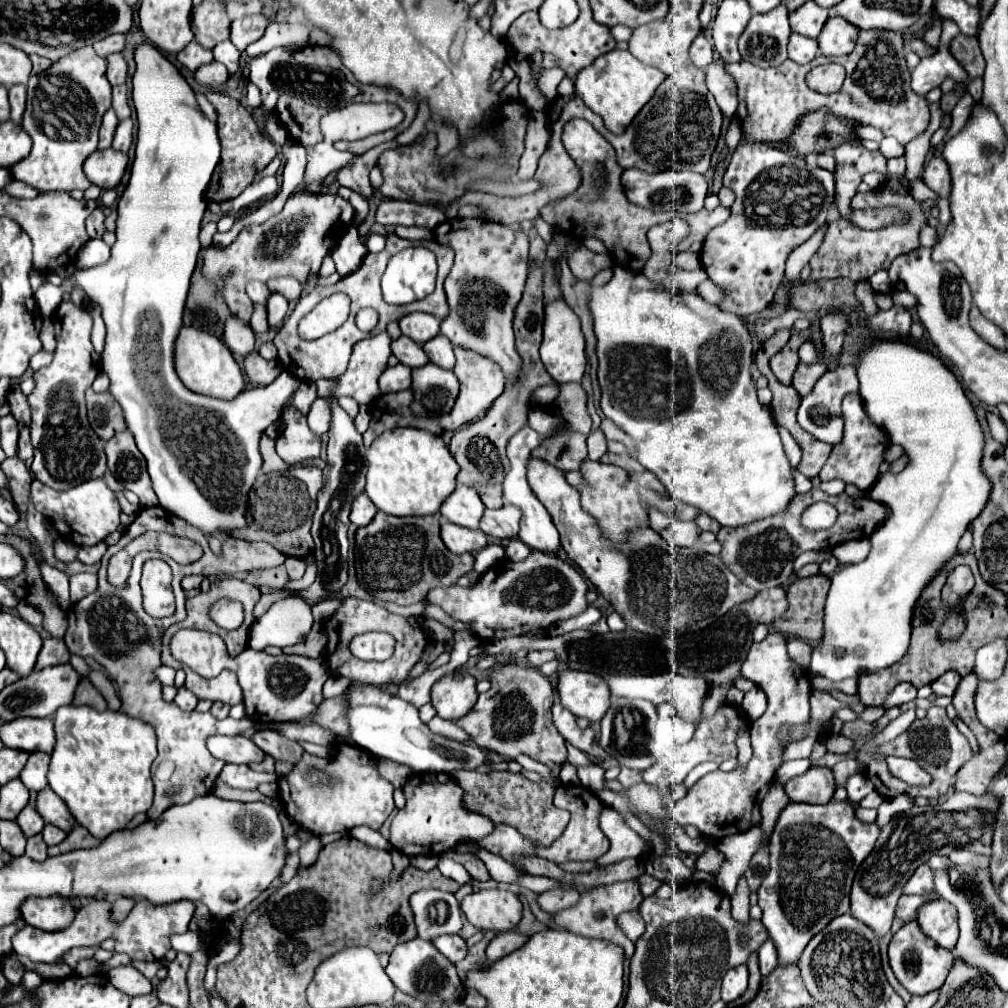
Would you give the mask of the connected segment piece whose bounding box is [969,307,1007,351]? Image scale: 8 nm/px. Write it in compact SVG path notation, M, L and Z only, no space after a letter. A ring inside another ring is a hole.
M977 307L971 309L971 313L969 313L969 323L971 323L973 331L975 331L983 341L987 341L991 347L995 347L995 349L999 349L999 351L1005 351L1005 341L1007 341L1005 333L1003 333L997 325L993 325L991 321L987 321L987 319L979 313Z

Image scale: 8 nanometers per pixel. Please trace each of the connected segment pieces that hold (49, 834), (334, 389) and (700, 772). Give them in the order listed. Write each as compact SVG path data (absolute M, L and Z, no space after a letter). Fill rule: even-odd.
M45 825L45 829L43 829L43 839L45 839L47 845L57 845L57 843L61 843L65 837L67 837L67 833L61 831L61 829L55 827L55 825Z
M387 331L361 339L359 343L353 345L353 353L351 353L351 361L347 371L337 379L318 379L317 380L317 395L337 397L349 396L353 397L357 403L361 405L369 405L373 403L381 393L377 387L377 379L381 377L381 373L387 369L387 359L391 355L391 337Z
M705 761L705 763L699 763L687 777L685 777L685 781L683 781L683 785L689 789L689 787L693 787L703 775L707 775L707 773L711 773L711 771L715 771L719 765L715 765L715 763L711 763L711 761Z

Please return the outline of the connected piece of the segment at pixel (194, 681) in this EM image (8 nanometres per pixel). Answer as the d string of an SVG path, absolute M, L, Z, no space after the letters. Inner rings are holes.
M187 671L185 687L199 699L211 699L229 705L241 703L241 687L235 673L219 673L215 679L201 679L197 673Z

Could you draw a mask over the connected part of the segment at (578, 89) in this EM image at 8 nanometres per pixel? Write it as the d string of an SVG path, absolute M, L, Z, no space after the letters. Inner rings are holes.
M613 49L607 55L597 57L589 67L581 69L575 79L575 93L585 101L585 105L595 111L611 133L623 133L641 107L653 97L655 89L663 83L665 73L657 67L645 65L629 51Z

